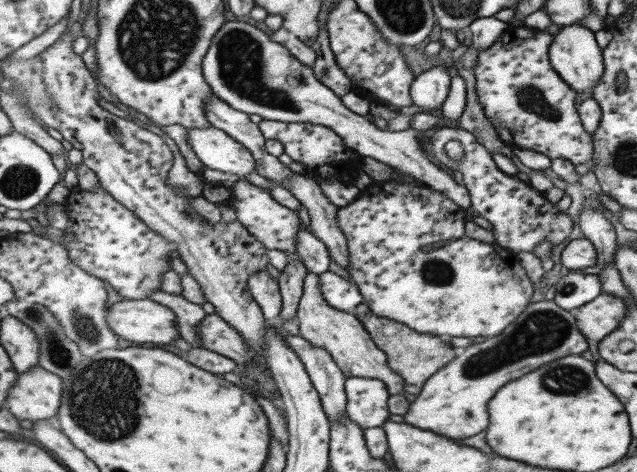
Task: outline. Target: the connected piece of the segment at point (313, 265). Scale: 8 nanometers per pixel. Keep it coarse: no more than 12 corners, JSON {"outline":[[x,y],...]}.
{"outline":[[302,228],[294,252],[309,273],[328,271],[324,243]]}

